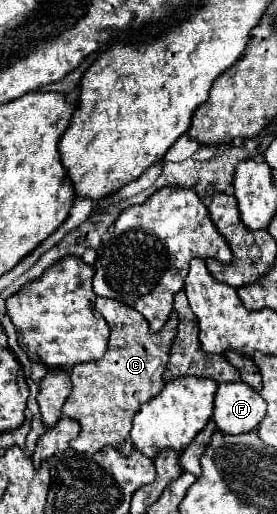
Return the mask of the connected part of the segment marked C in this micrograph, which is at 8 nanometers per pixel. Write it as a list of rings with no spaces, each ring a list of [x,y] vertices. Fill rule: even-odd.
[[[98,297],[94,306],[110,327],[108,349],[102,359],[94,363],[78,363],[70,369],[72,393],[66,399],[62,413],[76,419],[82,427],[80,435],[70,443],[72,449],[90,455],[110,445],[128,457],[134,449],[130,429],[136,411],[164,389],[162,373],[166,371],[168,351],[176,337],[178,315],[172,311],[170,319],[158,333],[148,333],[146,319],[132,307],[106,297]]]

